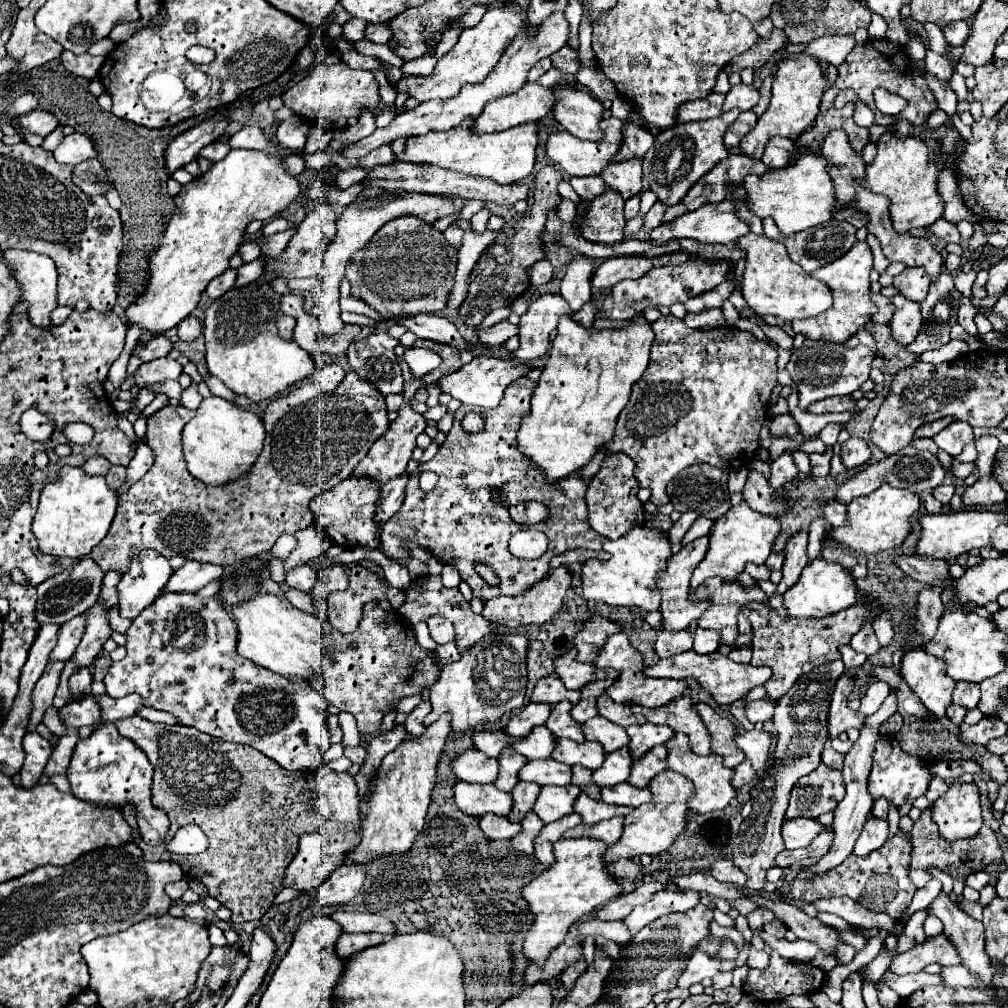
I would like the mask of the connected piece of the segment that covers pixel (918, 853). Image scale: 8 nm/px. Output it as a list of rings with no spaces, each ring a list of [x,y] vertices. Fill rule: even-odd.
[[[929,810],[923,812],[921,818],[913,824],[913,852],[911,852],[909,878],[917,884],[917,888],[921,888],[921,886],[925,886],[929,882],[931,876],[927,874],[927,866],[931,866],[931,864],[935,864],[941,870],[945,870],[951,878],[963,878],[963,880],[967,880],[969,874],[985,870],[985,866],[989,862],[1001,862],[1001,860],[1003,860],[1003,852],[1001,852],[1001,846],[999,846],[999,842],[995,838],[995,832],[991,828],[981,828],[975,838],[957,840],[957,842],[949,844],[935,830],[935,824],[931,820],[931,812]]]

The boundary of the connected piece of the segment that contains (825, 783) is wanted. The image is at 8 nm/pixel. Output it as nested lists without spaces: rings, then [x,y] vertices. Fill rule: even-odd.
[[[819,764],[813,774],[807,774],[793,786],[785,820],[791,818],[817,818],[825,812],[835,810],[839,800],[845,796],[845,782],[841,770]]]

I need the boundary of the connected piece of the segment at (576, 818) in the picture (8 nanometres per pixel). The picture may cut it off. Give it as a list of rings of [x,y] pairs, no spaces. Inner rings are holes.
[[[569,814],[553,824],[545,824],[545,828],[539,832],[539,836],[535,838],[535,854],[543,864],[553,864],[555,856],[553,856],[553,844],[563,836],[565,830],[573,828],[581,824],[581,816],[579,814]]]

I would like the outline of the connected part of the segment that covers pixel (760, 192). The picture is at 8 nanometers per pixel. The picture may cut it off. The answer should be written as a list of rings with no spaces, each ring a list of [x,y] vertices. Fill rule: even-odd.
[[[803,154],[781,170],[769,170],[763,176],[747,176],[739,186],[745,190],[745,206],[761,220],[767,216],[773,218],[781,234],[795,234],[825,224],[831,218],[831,208],[841,208],[835,202],[833,184],[829,172],[825,170],[825,160],[811,154],[807,158]]]

